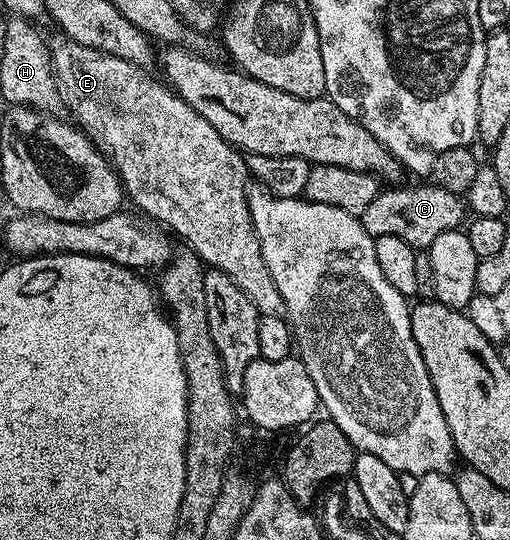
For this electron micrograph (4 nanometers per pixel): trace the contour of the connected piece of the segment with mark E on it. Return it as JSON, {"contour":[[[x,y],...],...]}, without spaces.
{"contour":[[[63,39],[60,42],[51,49],[51,67],[55,71],[55,90],[59,92],[60,102],[65,109],[67,105],[78,128],[105,150],[119,174],[126,196],[140,209],[138,212],[166,227],[176,238],[179,236],[187,241],[186,248],[196,253],[204,266],[225,271],[225,275],[249,295],[260,314],[273,315],[282,310],[283,300],[269,275],[269,267],[265,267],[261,243],[247,206],[249,170],[244,154],[221,139],[221,135],[217,135],[217,131],[213,131],[213,127],[209,127],[209,123],[205,123],[205,119],[201,119],[201,115],[197,115],[197,111],[193,111],[193,107],[184,103],[162,80],[154,81],[146,68],[93,47],[78,45],[75,41]]]}

